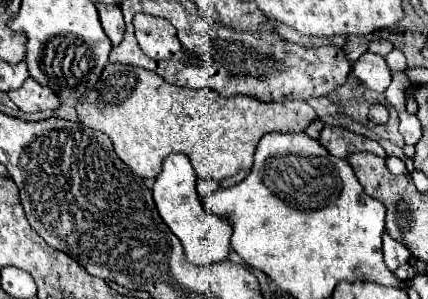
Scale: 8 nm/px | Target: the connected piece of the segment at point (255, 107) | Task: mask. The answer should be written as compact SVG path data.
M108 64L104 68L98 88L94 88L94 92L88 92L86 96L82 96L82 100L78 100L76 112L82 124L110 136L116 154L132 168L134 174L142 178L156 178L160 174L162 160L172 152L182 152L190 158L198 178L216 182L234 176L240 170L250 170L256 146L264 134L274 130L304 132L314 120L318 120L318 114L306 102L260 102L250 96L222 98L212 90L180 88L168 84L164 78L150 70L122 64Z

